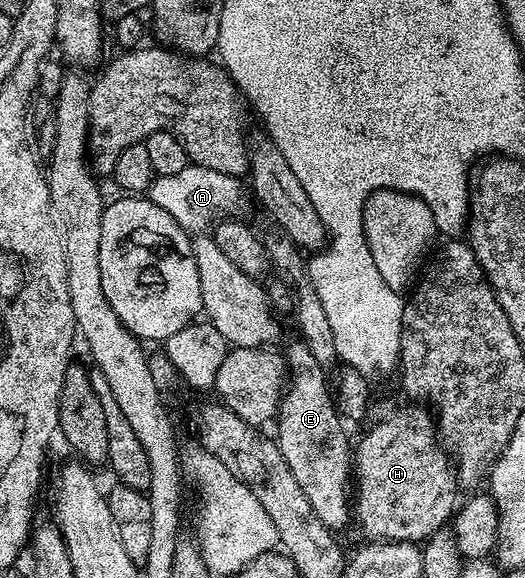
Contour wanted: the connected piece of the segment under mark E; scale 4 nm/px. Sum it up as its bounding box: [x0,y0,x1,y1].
[274,342,354,533]

